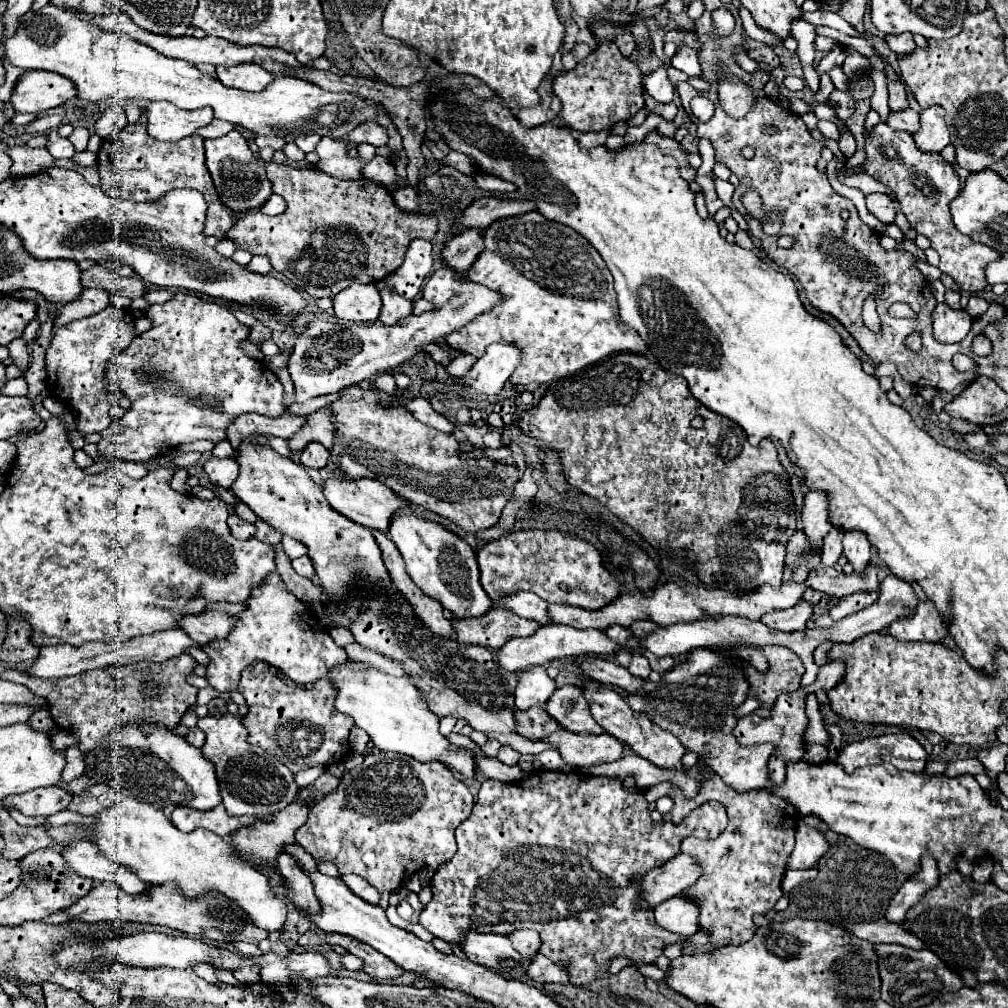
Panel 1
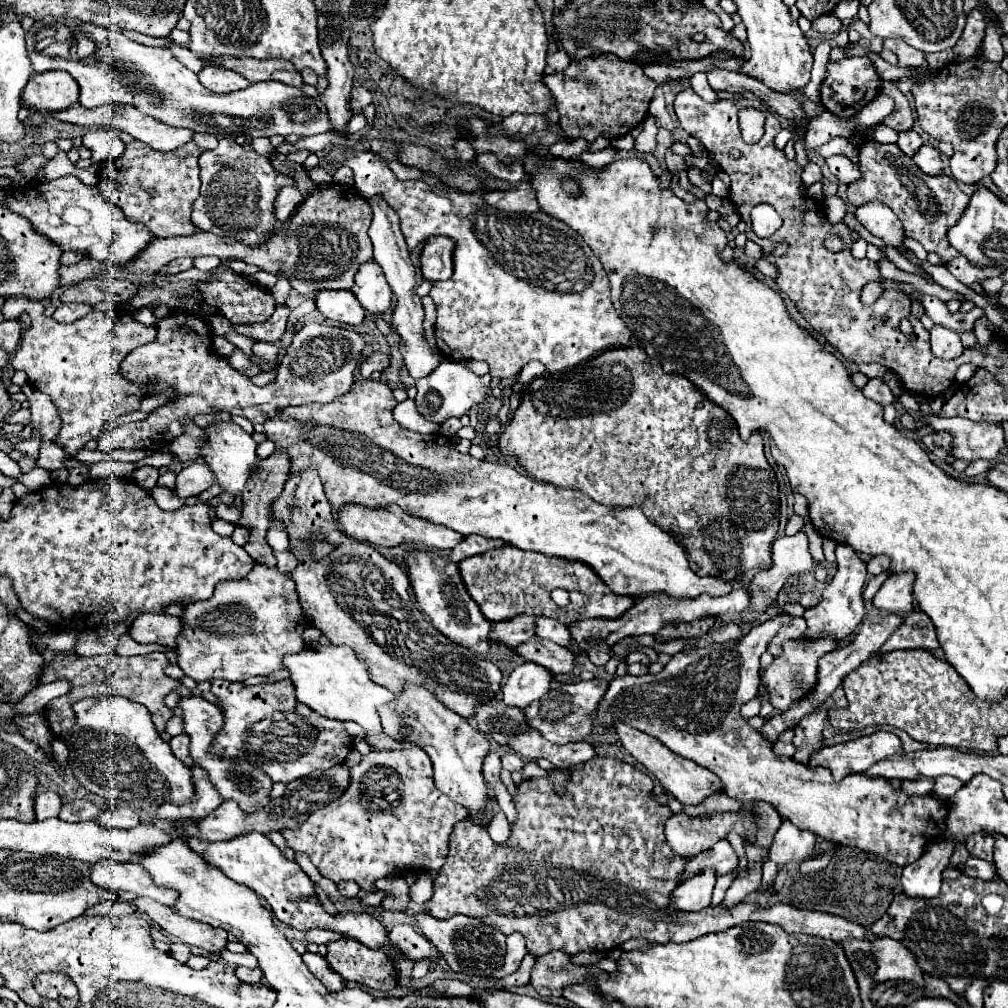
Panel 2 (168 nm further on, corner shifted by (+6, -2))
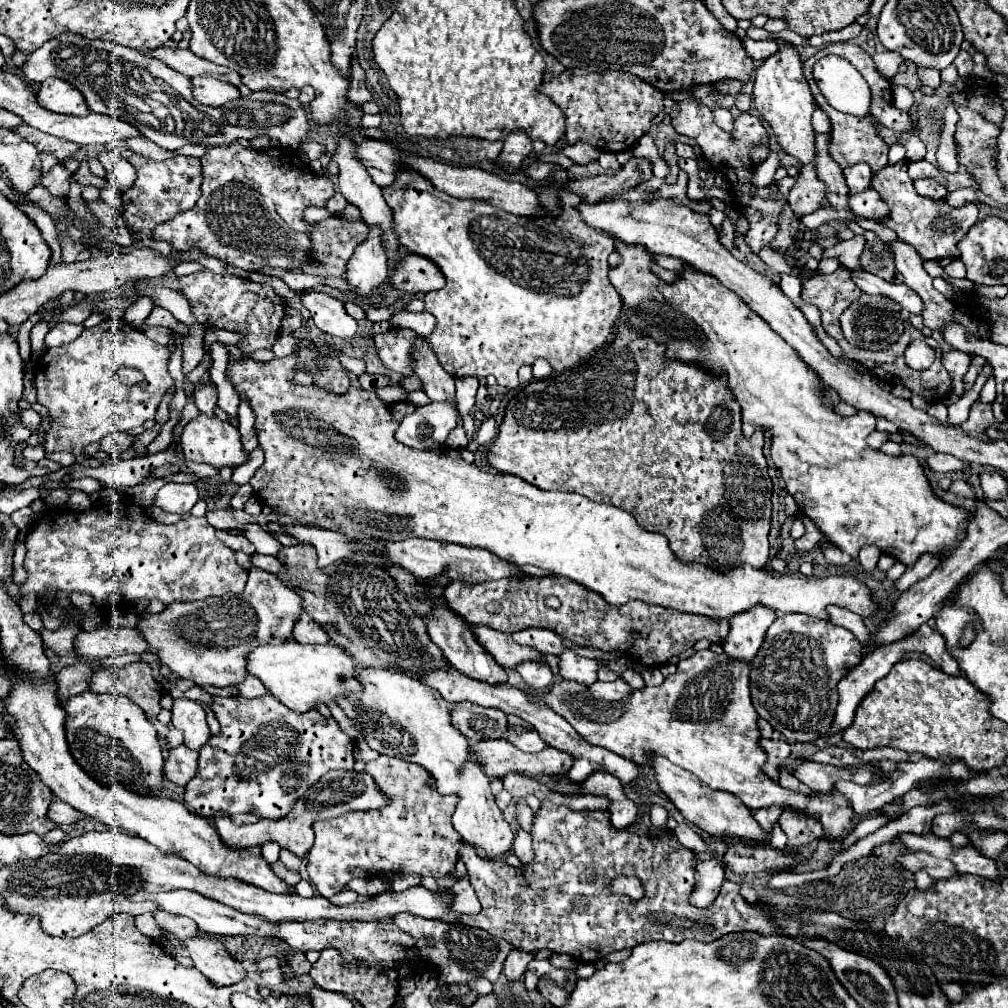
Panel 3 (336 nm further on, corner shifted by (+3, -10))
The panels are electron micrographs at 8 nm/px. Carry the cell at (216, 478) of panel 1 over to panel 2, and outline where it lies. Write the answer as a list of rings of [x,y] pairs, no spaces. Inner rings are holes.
[[[194,461],[190,465],[186,465],[176,479],[176,493],[180,497],[190,497],[190,495],[198,495],[202,491],[206,491],[210,485],[214,483],[214,475],[212,469],[206,467],[206,463],[202,461]]]

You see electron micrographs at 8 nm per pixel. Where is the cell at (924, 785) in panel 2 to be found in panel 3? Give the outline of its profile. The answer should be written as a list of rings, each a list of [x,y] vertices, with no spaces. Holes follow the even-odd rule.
[[[878,813],[873,817],[863,819],[844,839],[844,850],[848,849],[851,845],[853,845],[853,843],[875,832],[883,825],[886,825],[889,821],[890,819],[885,817],[885,815],[881,815],[881,813]]]

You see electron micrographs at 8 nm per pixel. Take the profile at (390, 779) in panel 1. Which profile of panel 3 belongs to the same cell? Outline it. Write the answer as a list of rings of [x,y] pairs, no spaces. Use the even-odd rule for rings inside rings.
[[[379,755],[375,761],[369,761],[365,765],[365,771],[375,779],[375,783],[391,797],[391,803],[383,809],[373,811],[353,811],[339,815],[335,819],[317,821],[313,825],[315,831],[315,843],[311,851],[307,853],[307,873],[309,881],[315,885],[317,893],[325,899],[339,893],[351,879],[355,877],[377,877],[377,875],[391,875],[393,873],[419,873],[423,877],[431,875],[441,889],[451,889],[455,879],[455,863],[459,861],[461,851],[461,835],[451,825],[451,815],[455,811],[455,797],[443,797],[435,789],[429,787],[429,773],[415,765],[405,763],[403,759],[385,757]]]

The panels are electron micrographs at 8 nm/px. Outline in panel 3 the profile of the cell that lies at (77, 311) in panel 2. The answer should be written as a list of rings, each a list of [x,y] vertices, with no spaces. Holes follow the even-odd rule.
[[[59,323],[51,327],[51,331],[45,335],[45,345],[47,347],[61,347],[77,339],[77,335],[83,331],[83,325],[73,325],[73,323]]]

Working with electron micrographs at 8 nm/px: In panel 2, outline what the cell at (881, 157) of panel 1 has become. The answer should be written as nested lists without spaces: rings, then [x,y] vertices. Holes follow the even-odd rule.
[[[872,139],[860,147],[858,167],[860,167],[862,179],[852,183],[852,187],[848,187],[846,191],[850,205],[858,207],[874,199],[882,201],[898,215],[898,219],[904,225],[906,235],[916,239],[928,253],[930,251],[938,253],[938,257],[942,259],[942,265],[948,265],[952,259],[960,255],[948,243],[946,231],[958,221],[958,215],[964,213],[970,197],[958,189],[952,177],[924,175],[924,171],[920,171],[916,163],[912,163],[912,157],[908,157],[896,143],[884,145]]]

